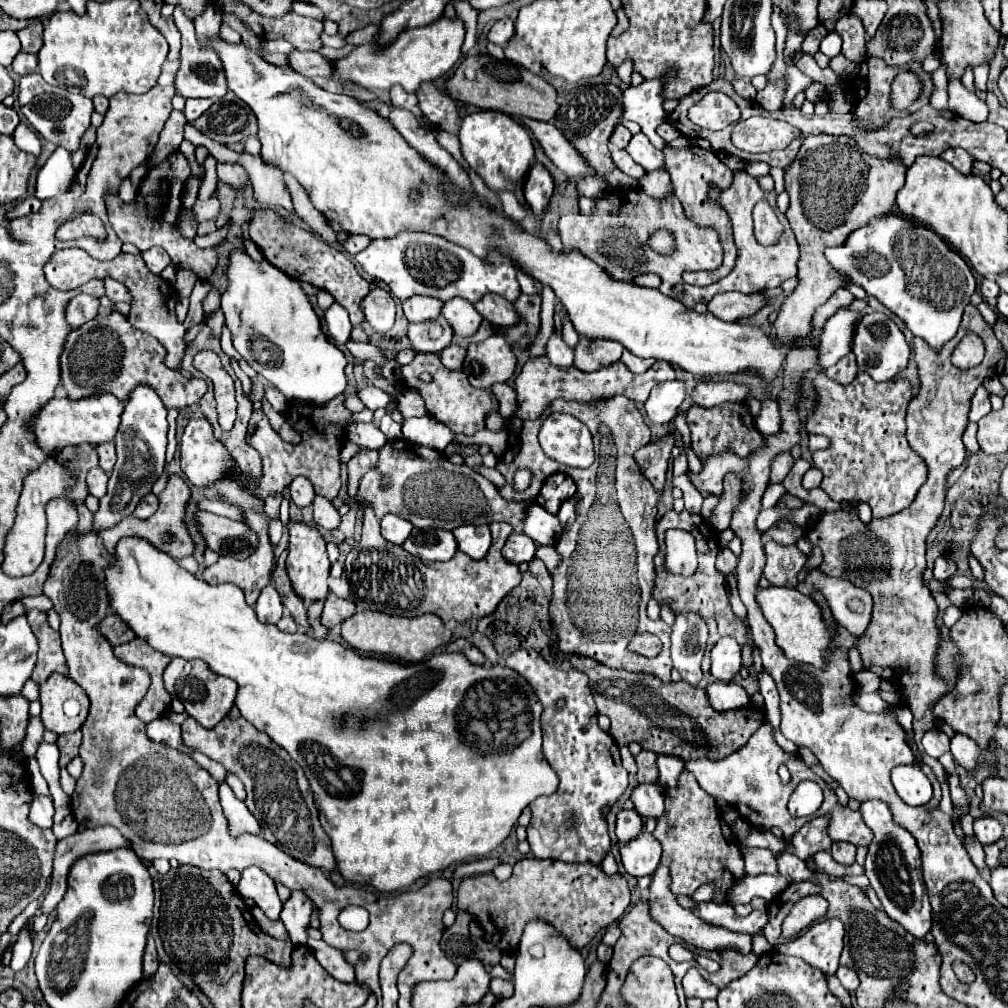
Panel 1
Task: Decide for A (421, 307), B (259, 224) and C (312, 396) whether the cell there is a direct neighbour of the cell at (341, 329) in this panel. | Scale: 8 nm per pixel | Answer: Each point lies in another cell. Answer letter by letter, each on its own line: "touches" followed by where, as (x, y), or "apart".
A: apart
B: touches (345, 310)
C: touches (329, 336)

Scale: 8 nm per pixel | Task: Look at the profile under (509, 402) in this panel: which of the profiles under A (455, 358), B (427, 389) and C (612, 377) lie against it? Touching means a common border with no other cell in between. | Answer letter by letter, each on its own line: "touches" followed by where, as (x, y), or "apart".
A: apart
B: touches (496, 399)
C: touches (515, 401)

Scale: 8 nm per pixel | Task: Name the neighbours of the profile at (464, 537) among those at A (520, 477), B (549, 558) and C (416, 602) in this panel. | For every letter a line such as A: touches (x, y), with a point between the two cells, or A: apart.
A: apart
B: apart
C: touches (485, 553)

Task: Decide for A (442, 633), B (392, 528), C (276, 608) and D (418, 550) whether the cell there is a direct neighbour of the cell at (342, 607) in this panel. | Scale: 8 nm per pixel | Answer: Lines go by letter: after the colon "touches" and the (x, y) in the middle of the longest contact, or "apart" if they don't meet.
A: touches (349, 616)
B: apart
C: apart
D: apart

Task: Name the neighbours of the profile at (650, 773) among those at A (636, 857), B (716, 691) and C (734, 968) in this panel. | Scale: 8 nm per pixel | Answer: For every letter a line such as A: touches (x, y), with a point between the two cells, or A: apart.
A: apart
B: apart
C: apart

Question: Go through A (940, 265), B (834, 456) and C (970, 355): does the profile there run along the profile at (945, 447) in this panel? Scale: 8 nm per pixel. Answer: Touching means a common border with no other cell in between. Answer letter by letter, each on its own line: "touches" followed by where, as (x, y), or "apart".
A: touches (948, 340)
B: touches (918, 455)
C: touches (959, 342)

